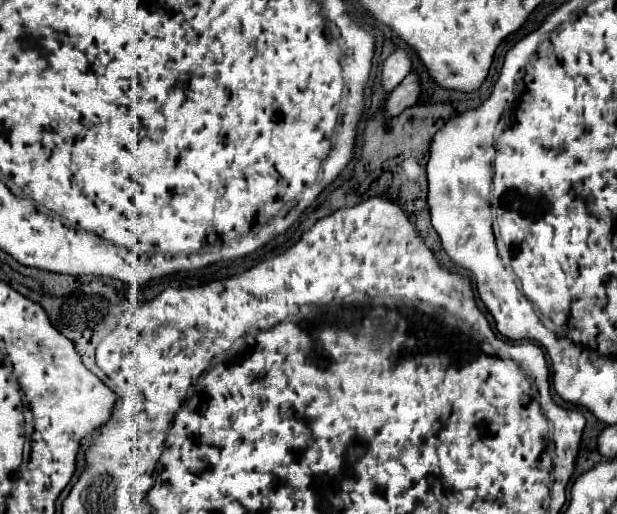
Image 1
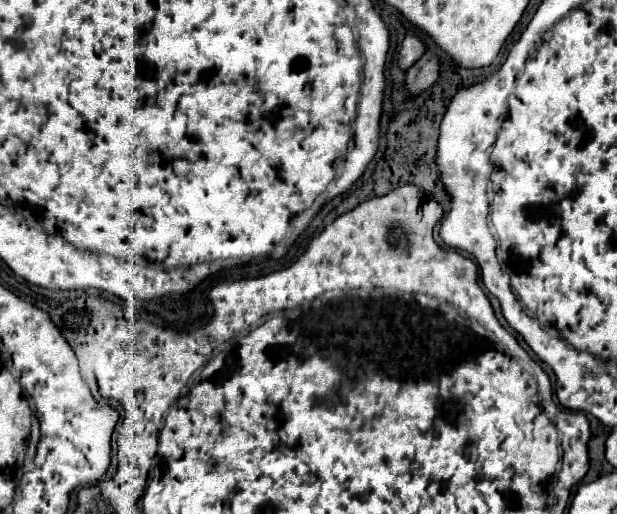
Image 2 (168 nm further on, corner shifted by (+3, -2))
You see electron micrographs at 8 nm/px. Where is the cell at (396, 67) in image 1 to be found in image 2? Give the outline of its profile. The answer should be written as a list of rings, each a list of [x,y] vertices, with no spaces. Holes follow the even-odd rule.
[[[415,34],[405,36],[403,48],[401,48],[401,52],[399,52],[399,56],[401,56],[401,68],[403,68],[403,70],[411,68],[413,62],[417,62],[417,58],[421,58],[421,56],[425,54],[425,48],[427,48],[427,46],[425,46],[425,42],[423,42],[419,36],[415,36]]]

